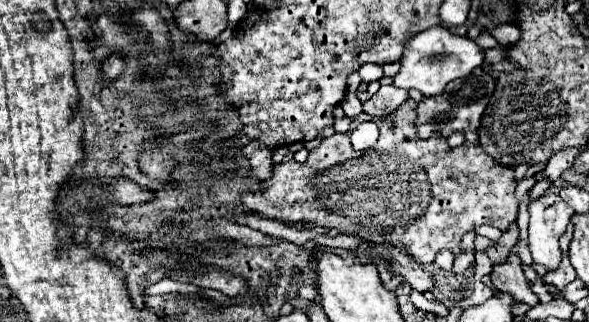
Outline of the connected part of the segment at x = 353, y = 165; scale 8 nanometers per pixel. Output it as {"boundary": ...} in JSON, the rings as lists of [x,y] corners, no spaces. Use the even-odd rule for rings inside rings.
{"boundary":[[[407,100],[405,104],[399,106],[397,112],[393,112],[391,116],[385,116],[385,118],[369,118],[365,112],[355,118],[355,122],[363,122],[363,120],[371,120],[379,126],[379,142],[369,148],[369,150],[363,150],[363,152],[355,152],[351,148],[351,142],[349,142],[349,136],[351,132],[347,134],[333,134],[329,138],[325,138],[319,148],[311,150],[309,152],[309,160],[305,164],[297,164],[295,160],[289,160],[289,162],[281,162],[275,166],[273,170],[273,176],[271,180],[263,182],[263,192],[261,194],[241,194],[241,200],[243,204],[265,216],[265,218],[273,218],[273,220],[279,220],[279,222],[285,222],[285,224],[297,224],[297,222],[309,222],[309,224],[315,224],[315,226],[327,226],[327,228],[337,228],[341,234],[357,234],[361,238],[367,238],[367,240],[373,240],[373,242],[391,242],[391,244],[405,244],[409,248],[409,256],[415,258],[419,264],[433,264],[435,262],[435,256],[437,252],[441,252],[443,248],[451,250],[453,254],[459,254],[461,252],[461,238],[463,234],[475,230],[477,226],[481,224],[489,224],[489,226],[495,226],[499,230],[509,230],[509,226],[517,220],[517,208],[519,208],[519,202],[515,198],[515,188],[517,188],[517,180],[515,180],[515,172],[513,168],[509,166],[499,166],[499,162],[495,162],[493,158],[487,158],[487,154],[483,154],[483,150],[479,150],[479,144],[471,144],[471,142],[465,142],[463,146],[457,146],[457,148],[451,148],[449,142],[445,142],[445,138],[427,138],[427,140],[421,140],[417,136],[417,130],[415,130],[415,116],[417,116],[417,102],[415,100]]]}

